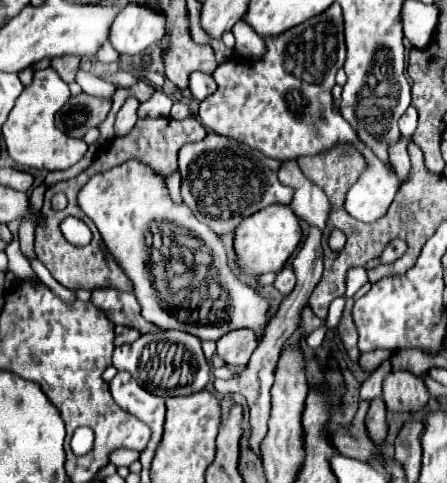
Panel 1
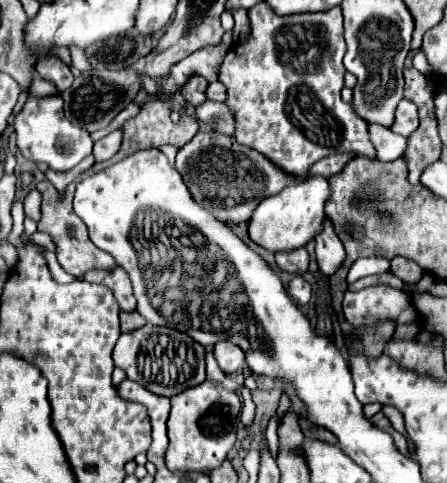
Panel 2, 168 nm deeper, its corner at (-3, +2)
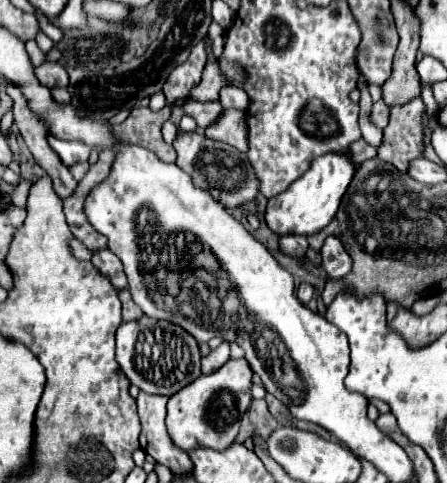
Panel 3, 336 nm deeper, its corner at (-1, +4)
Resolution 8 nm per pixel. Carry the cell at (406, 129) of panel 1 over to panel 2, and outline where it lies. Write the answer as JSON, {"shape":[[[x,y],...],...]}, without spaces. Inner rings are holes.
{"shape":[[[402,100],[398,104],[396,110],[396,120],[392,124],[392,132],[402,134],[402,136],[410,136],[416,128],[418,128],[418,112],[416,112],[416,104],[412,104],[410,100]]]}

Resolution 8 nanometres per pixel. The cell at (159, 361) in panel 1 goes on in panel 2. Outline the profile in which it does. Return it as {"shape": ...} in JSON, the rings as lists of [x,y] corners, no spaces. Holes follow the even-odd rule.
{"shape":[[[152,324],[120,336],[114,348],[114,364],[122,368],[130,380],[136,380],[150,392],[168,398],[206,380],[204,346],[196,344],[196,340],[184,332]]]}

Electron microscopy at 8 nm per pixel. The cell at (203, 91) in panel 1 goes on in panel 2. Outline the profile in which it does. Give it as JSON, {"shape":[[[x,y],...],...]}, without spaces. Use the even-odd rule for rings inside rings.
{"shape":[[[220,80],[210,82],[208,88],[206,88],[206,98],[210,98],[210,100],[218,100],[218,102],[224,102],[224,98],[226,98],[226,88],[224,88],[224,84],[220,84]]]}

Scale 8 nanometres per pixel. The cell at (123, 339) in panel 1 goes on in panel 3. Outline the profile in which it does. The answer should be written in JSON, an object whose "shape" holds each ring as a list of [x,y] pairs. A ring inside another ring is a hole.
{"shape":[[[118,290],[118,296],[120,296],[120,302],[122,302],[122,316],[124,316],[124,322],[130,322],[130,320],[138,320],[142,318],[142,310],[140,306],[134,304],[132,296],[128,290]]]}

